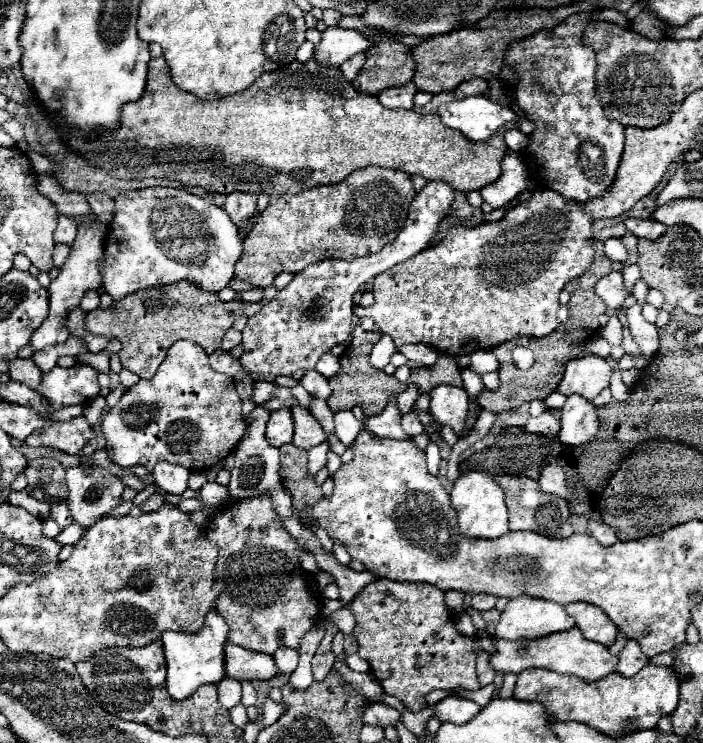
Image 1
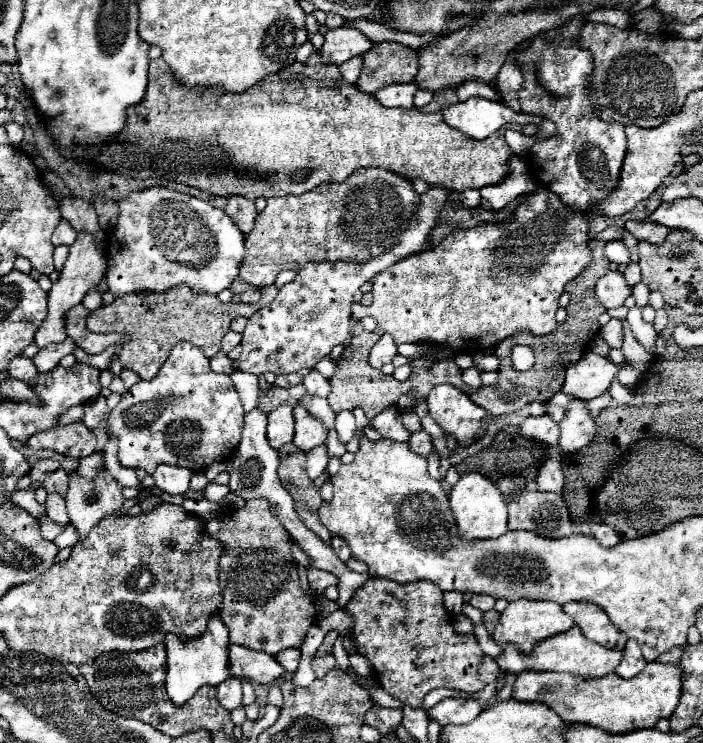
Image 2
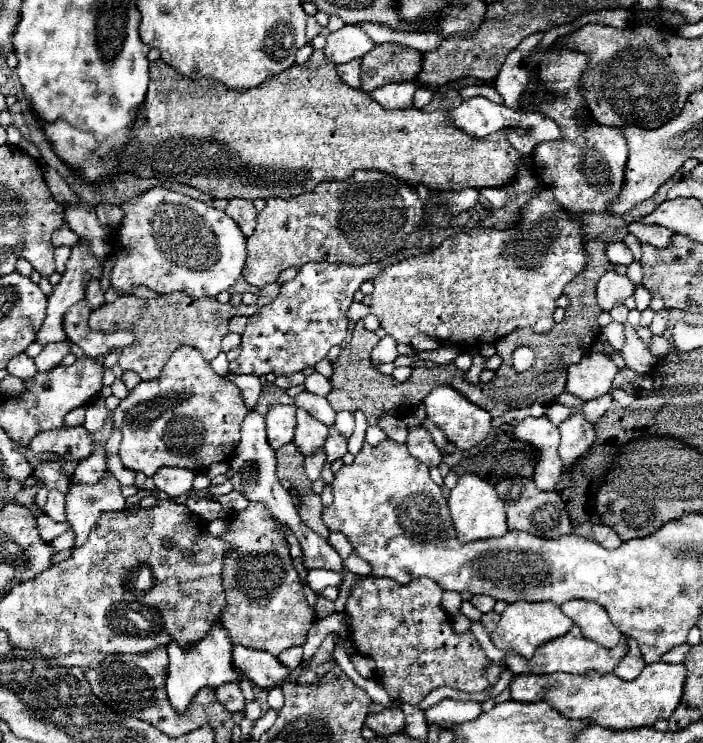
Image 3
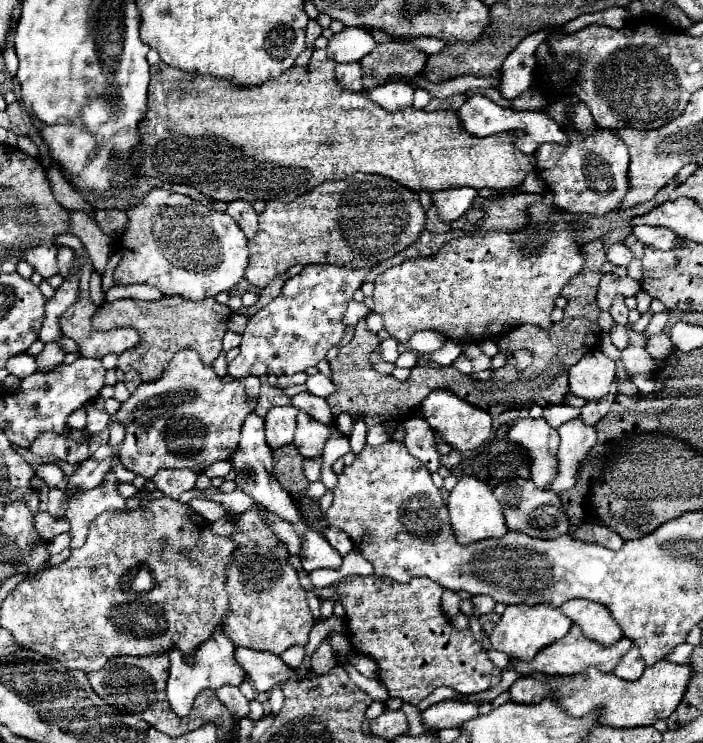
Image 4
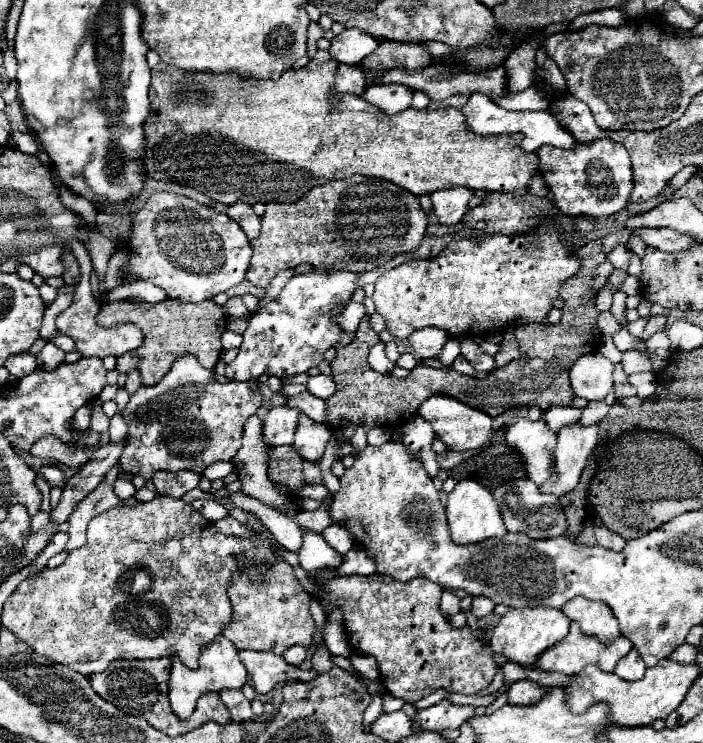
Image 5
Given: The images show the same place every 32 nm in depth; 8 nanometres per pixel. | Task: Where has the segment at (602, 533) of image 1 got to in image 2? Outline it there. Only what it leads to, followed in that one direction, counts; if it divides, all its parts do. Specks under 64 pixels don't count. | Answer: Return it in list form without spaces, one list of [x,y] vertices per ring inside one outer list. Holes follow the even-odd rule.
[[[590,522],[590,530],[592,530],[592,536],[604,546],[604,548],[614,548],[618,542],[620,542],[620,536],[606,524],[602,522]]]

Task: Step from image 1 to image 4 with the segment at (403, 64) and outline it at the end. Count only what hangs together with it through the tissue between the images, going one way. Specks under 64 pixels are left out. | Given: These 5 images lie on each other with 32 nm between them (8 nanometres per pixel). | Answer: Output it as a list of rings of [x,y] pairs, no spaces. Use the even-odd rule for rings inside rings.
[[[402,42],[378,44],[368,56],[360,60],[364,72],[364,88],[368,90],[380,86],[396,72],[406,76],[420,74],[424,72],[426,62],[428,54],[424,54],[412,44],[402,44]]]

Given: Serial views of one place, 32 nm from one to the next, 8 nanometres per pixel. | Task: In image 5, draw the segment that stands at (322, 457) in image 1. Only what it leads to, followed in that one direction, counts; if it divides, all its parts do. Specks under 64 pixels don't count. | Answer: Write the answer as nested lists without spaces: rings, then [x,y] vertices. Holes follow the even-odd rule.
[[[304,462],[302,474],[304,474],[304,482],[306,482],[306,484],[324,484],[322,472],[320,472],[320,466],[318,466],[318,464]]]

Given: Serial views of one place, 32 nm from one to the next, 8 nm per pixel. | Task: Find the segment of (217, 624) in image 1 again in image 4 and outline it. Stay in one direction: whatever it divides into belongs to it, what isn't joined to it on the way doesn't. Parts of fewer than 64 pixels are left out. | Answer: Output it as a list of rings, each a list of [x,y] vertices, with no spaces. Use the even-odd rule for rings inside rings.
[[[216,632],[208,642],[204,642],[200,648],[198,648],[198,652],[196,652],[196,656],[194,656],[194,666],[190,666],[190,664],[186,664],[184,662],[184,658],[182,658],[182,654],[180,652],[176,652],[176,650],[172,650],[170,652],[170,678],[168,678],[168,700],[170,700],[170,706],[172,706],[172,710],[180,716],[180,718],[184,718],[184,716],[188,716],[190,714],[190,710],[192,710],[192,704],[194,704],[194,700],[196,700],[196,696],[202,692],[202,690],[218,690],[220,686],[240,686],[242,682],[244,682],[244,678],[246,678],[246,672],[244,672],[244,668],[240,668],[240,664],[236,662],[236,656],[234,656],[234,652],[236,652],[236,646],[222,634],[222,632]]]

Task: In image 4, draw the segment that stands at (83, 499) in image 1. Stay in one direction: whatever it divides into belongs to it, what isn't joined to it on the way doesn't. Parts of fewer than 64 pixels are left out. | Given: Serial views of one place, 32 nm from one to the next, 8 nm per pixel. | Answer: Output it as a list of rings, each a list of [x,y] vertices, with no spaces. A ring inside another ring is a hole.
[[[110,470],[104,480],[98,484],[98,488],[92,488],[92,490],[86,490],[86,492],[78,492],[74,498],[72,498],[72,504],[68,506],[68,522],[70,522],[70,550],[74,548],[80,548],[84,546],[86,542],[86,534],[88,534],[88,526],[90,522],[106,512],[106,510],[120,510],[126,506],[124,498],[116,492],[116,476],[114,472]]]

